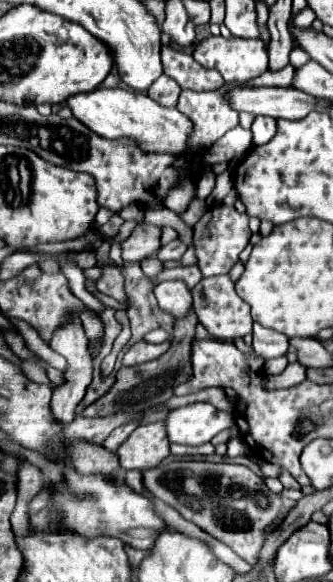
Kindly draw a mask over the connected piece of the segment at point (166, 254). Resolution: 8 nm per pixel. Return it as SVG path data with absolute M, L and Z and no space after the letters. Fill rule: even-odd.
M175 239L175 241L171 241L169 245L165 245L161 251L159 251L159 259L161 261L179 261L181 259L181 255L185 253L185 243L183 241L179 241L179 239Z

